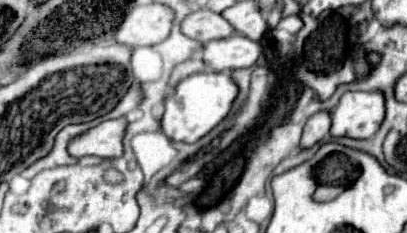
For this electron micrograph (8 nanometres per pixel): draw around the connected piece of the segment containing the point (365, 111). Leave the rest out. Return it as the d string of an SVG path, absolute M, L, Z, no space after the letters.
M348 91L340 97L338 107L332 111L332 137L370 139L384 119L382 93Z

